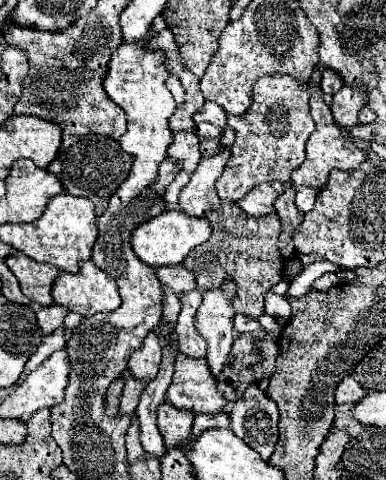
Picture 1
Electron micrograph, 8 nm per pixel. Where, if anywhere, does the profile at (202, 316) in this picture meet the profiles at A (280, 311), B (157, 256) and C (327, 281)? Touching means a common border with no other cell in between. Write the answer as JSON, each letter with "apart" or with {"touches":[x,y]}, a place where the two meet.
{"A":"apart","B":"apart","C":"apart"}

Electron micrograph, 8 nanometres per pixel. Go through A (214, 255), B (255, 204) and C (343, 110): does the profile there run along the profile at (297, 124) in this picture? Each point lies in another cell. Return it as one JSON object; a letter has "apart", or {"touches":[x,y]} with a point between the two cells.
{"A":{"touches":[218,177]},"B":{"touches":[251,189]},"C":"apart"}

